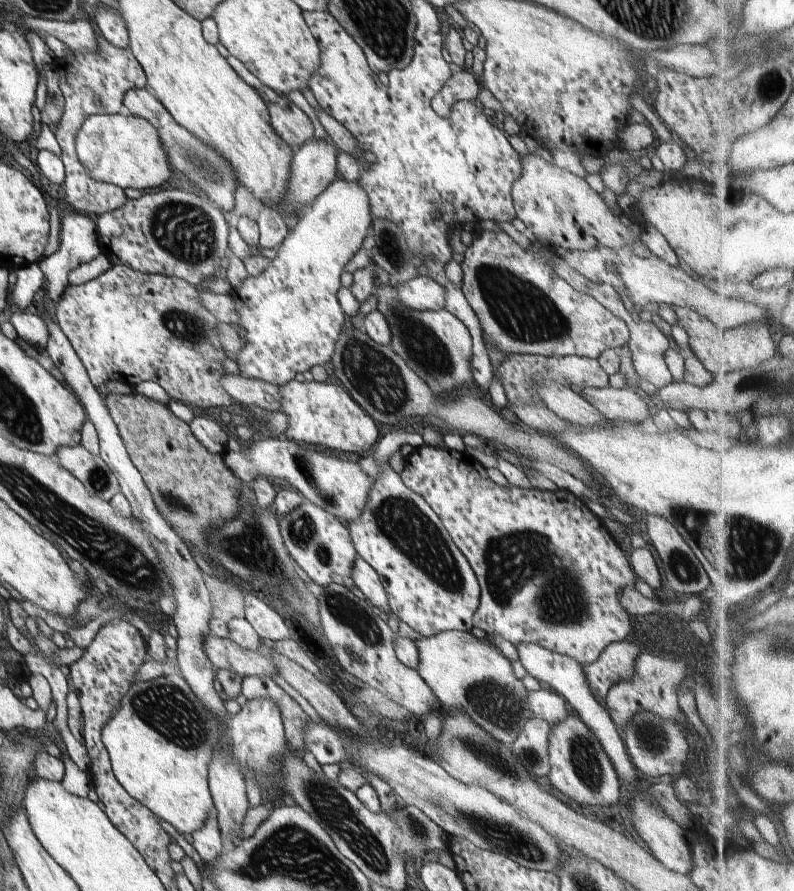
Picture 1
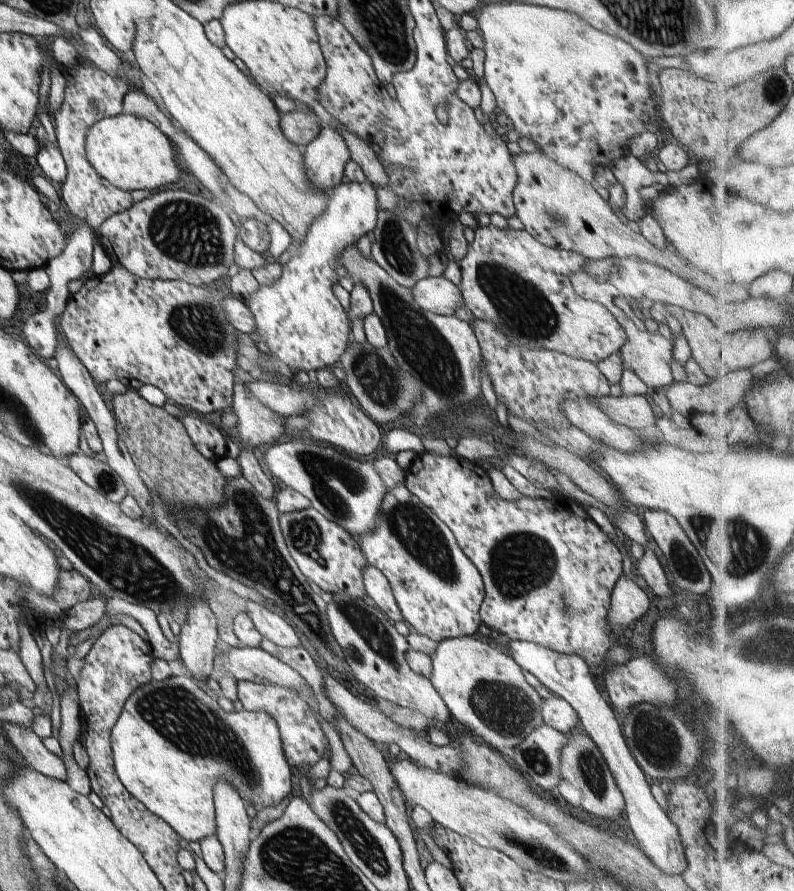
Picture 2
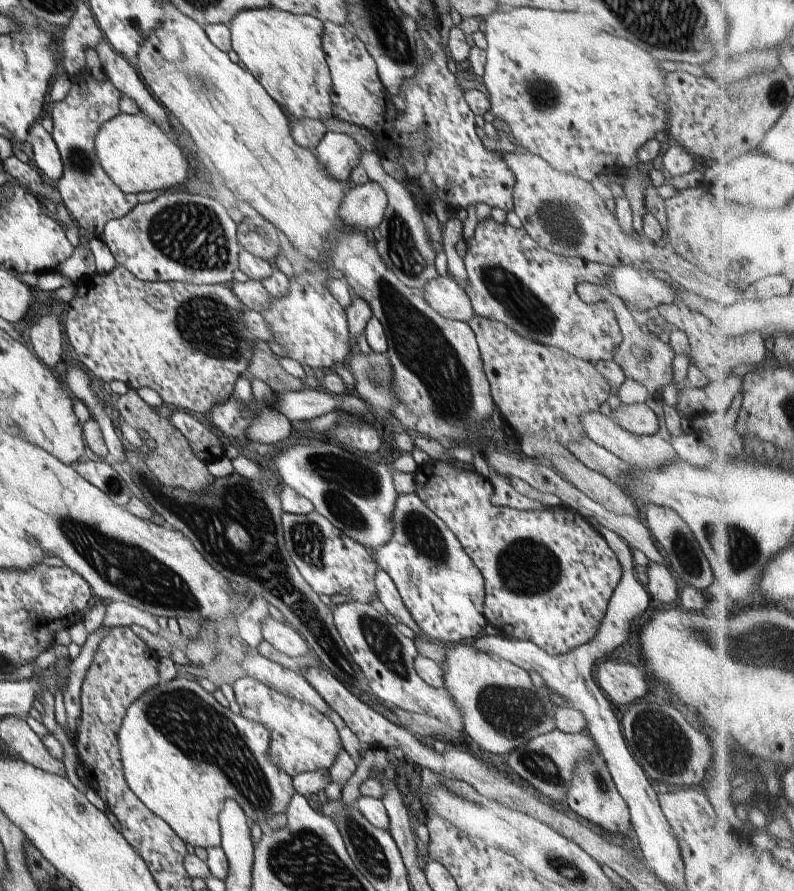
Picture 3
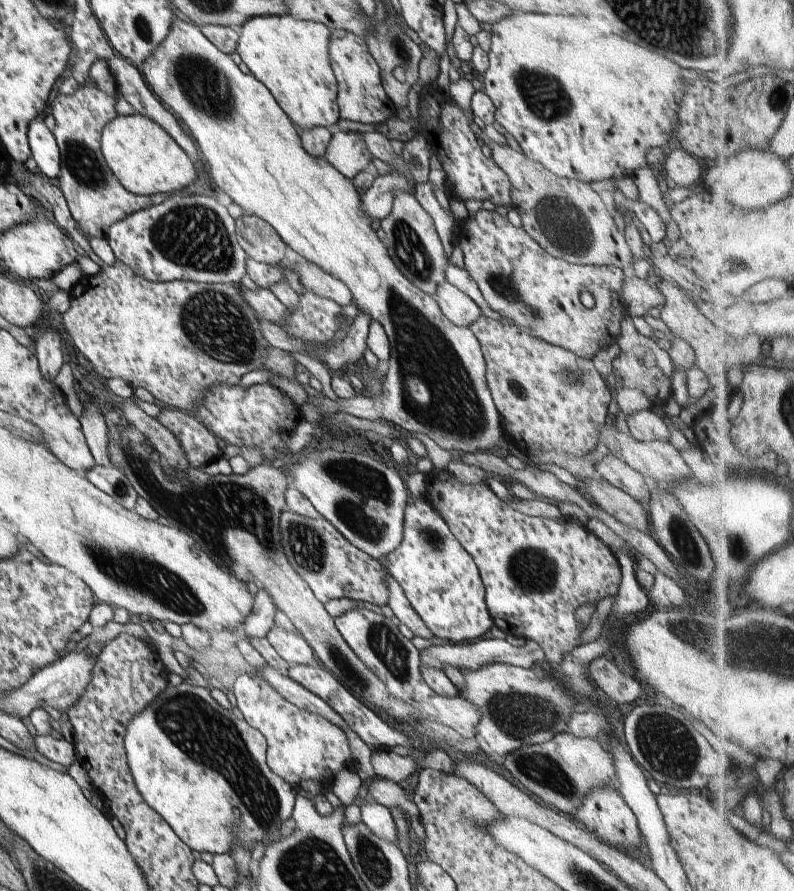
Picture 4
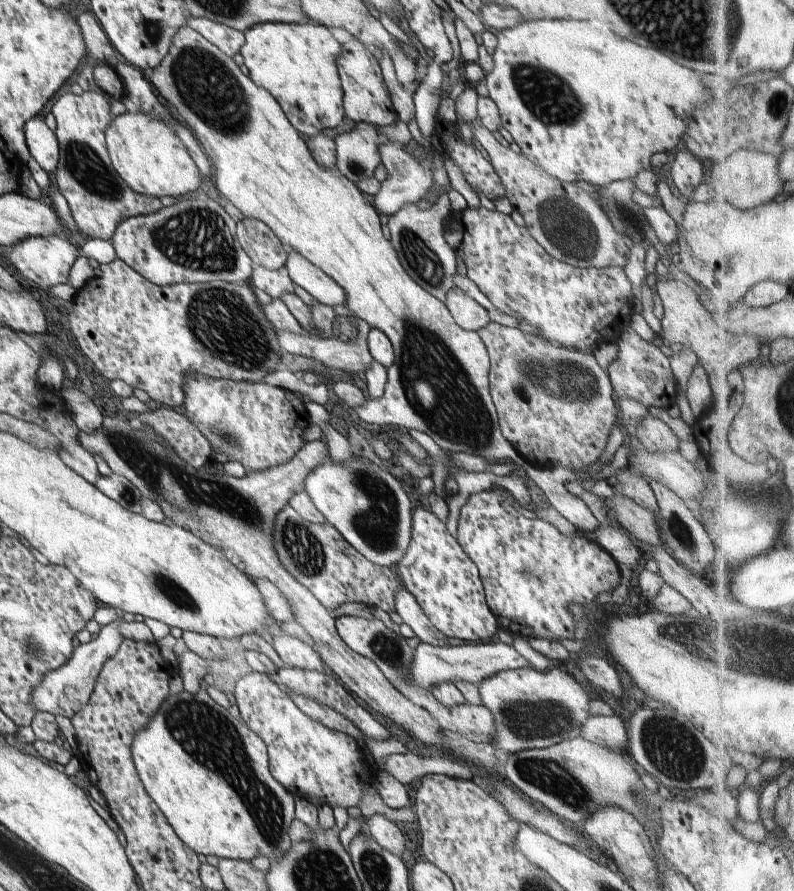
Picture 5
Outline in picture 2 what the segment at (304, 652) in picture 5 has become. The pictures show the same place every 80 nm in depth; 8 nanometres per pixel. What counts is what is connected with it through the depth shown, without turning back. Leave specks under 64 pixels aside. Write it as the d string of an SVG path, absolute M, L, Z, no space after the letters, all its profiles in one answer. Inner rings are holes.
M247 601L246 612L250 615L254 626L276 646L296 648L305 645L300 633L282 615L270 612L268 608L253 601Z

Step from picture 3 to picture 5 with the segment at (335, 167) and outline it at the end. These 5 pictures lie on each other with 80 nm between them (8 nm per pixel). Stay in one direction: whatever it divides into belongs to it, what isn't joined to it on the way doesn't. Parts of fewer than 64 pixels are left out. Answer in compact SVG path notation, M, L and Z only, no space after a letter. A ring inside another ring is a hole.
M359 122L352 129L338 135L334 142L337 150L337 171L356 184L361 179L374 176L374 170L382 164L378 146L388 143L389 138L377 129L377 125Z

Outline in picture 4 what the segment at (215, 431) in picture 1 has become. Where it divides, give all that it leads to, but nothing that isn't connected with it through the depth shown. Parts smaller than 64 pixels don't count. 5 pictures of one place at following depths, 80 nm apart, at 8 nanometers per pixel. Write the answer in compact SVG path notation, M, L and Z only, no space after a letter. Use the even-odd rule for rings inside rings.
M162 409L156 420L160 421L170 432L177 436L180 446L185 452L189 464L195 469L203 469L212 461L220 458L221 449L218 447L218 439L193 415L189 416L180 409Z

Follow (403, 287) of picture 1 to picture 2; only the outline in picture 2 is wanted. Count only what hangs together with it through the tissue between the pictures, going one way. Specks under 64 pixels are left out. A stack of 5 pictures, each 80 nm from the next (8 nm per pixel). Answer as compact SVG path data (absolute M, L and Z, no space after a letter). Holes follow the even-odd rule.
M428 276L419 280L411 293L424 310L437 315L455 315L455 311L463 304L460 288L444 276Z

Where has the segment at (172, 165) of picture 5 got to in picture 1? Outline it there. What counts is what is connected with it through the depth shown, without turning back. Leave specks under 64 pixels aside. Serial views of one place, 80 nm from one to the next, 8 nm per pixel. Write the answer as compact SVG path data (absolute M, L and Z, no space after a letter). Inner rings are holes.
M127 113L92 115L77 134L79 159L97 181L119 186L121 189L142 188L154 190L166 187L171 164L158 131L145 118Z

